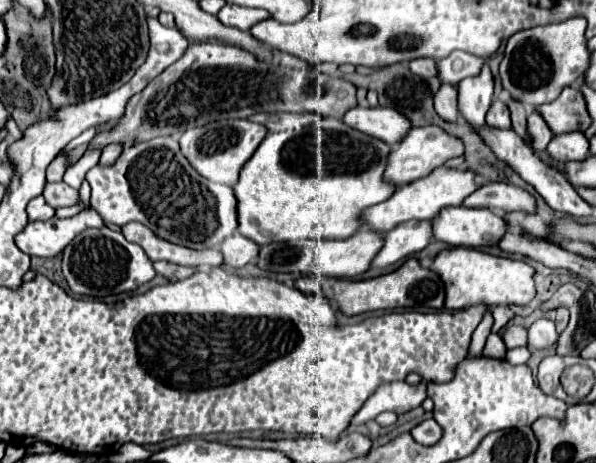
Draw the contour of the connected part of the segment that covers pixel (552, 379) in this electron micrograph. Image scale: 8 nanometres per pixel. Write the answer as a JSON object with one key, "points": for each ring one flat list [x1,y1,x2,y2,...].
{"points":[[553,354,553,356,547,356,541,364,539,364,539,374,537,374,537,380,539,380,539,388,545,392,545,394,551,394,567,404,573,404,573,398,563,390,559,378,563,374,563,370,567,366,573,366,577,364,579,358,575,356,559,356,559,354]]}

